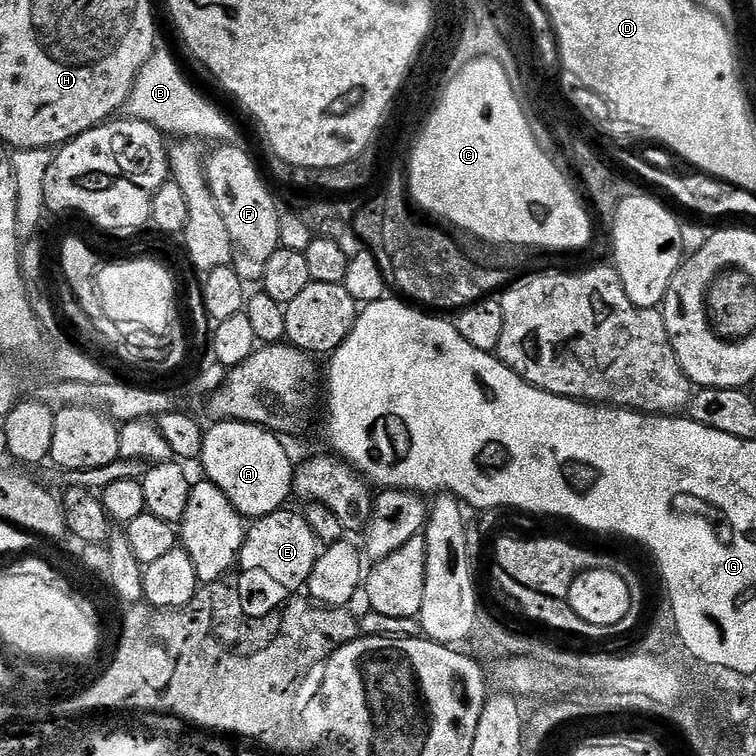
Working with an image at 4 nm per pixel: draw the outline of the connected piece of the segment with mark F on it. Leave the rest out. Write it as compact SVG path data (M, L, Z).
M220 146L217 152L210 152L205 159L207 184L211 188L214 202L218 204L218 214L226 222L232 239L232 263L238 278L243 282L263 281L270 258L280 247L278 222L280 212L270 189L264 185L256 164L240 149L240 146Z

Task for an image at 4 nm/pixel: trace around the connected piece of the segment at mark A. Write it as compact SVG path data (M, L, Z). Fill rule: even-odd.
M221 420L213 425L213 428L205 431L198 461L199 467L204 467L206 479L218 486L218 490L230 498L230 502L245 518L259 518L279 512L289 503L288 496L290 500L293 495L294 460L288 457L284 449L285 441L267 428L241 420Z

